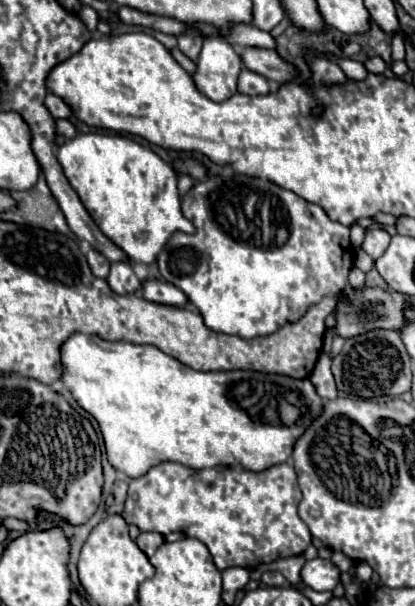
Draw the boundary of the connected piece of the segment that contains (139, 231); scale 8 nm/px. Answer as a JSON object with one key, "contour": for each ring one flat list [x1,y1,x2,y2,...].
{"contour":[[78,133,56,149,56,159,100,231,124,249,130,261,148,265,174,231,196,231,180,211,176,173,152,149,122,135]]}

